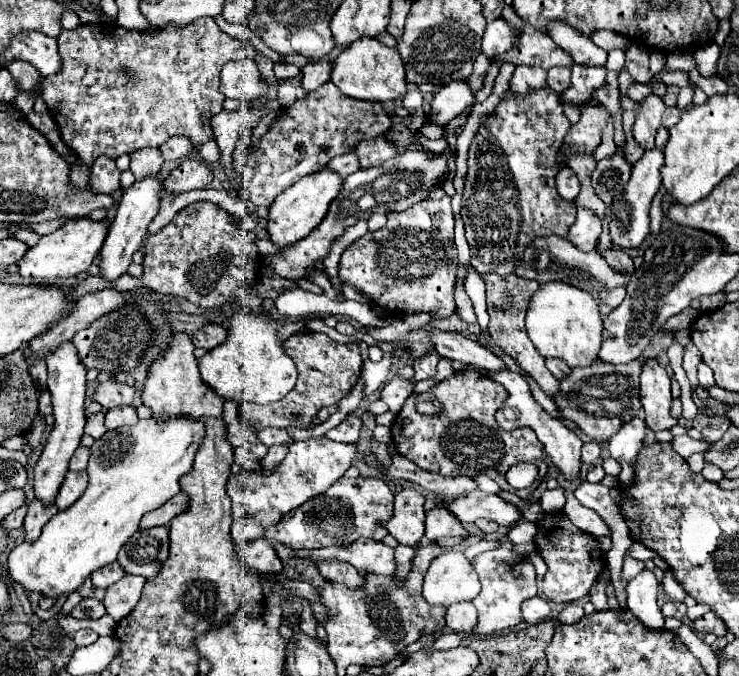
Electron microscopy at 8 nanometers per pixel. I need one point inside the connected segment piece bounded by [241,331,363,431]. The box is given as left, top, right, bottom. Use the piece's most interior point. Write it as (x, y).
(327, 370)

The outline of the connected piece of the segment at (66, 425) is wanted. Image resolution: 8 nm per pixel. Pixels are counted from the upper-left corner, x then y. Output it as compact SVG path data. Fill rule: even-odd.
M71 341L61 343L51 355L45 357L45 365L49 369L49 393L53 397L53 417L55 425L51 429L51 435L45 443L45 449L35 465L35 483L33 491L35 497L43 505L55 505L55 497L59 493L59 487L65 479L69 459L73 457L75 449L79 447L79 441L83 437L83 425L85 425L85 415L83 415L83 401L85 401L85 389L87 389L87 379L83 369L83 361L75 351L75 345Z

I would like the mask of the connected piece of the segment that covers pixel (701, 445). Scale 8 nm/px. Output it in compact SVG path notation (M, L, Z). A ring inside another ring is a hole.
M681 435L681 437L675 437L675 439L671 441L671 445L673 445L673 449L675 449L683 459L687 459L691 453L705 451L711 443L707 443L707 441L695 441L695 439L691 439L689 435Z

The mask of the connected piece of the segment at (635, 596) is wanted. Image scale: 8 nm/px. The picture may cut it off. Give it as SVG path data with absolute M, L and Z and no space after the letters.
M644 569L627 585L627 607L639 621L645 621L647 627L661 629L665 627L665 617L657 605L657 593L659 589L653 572Z

